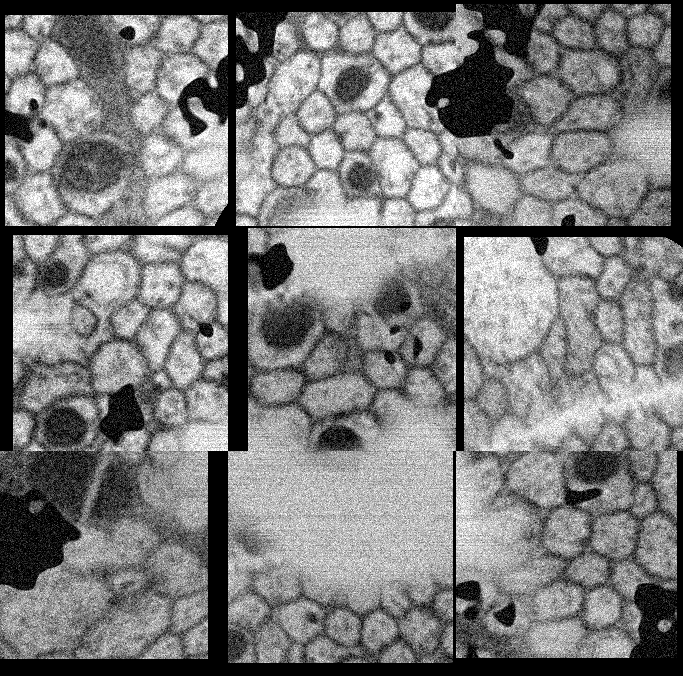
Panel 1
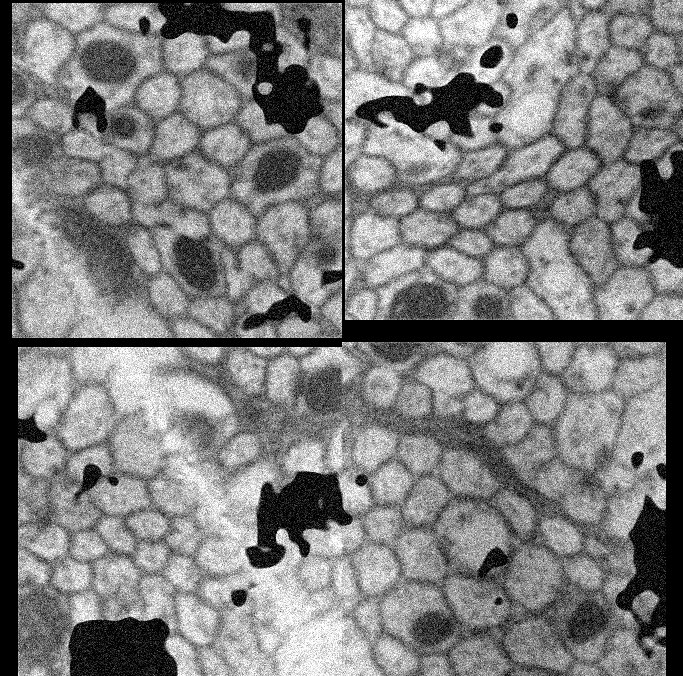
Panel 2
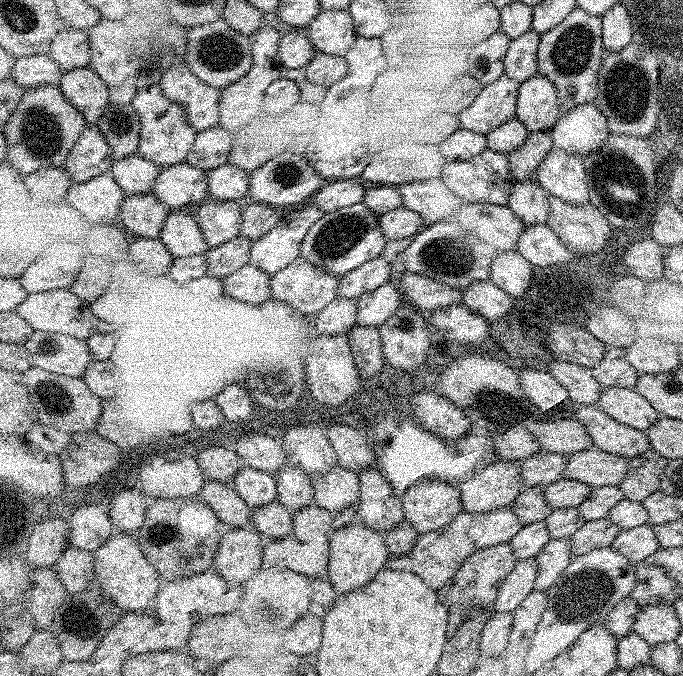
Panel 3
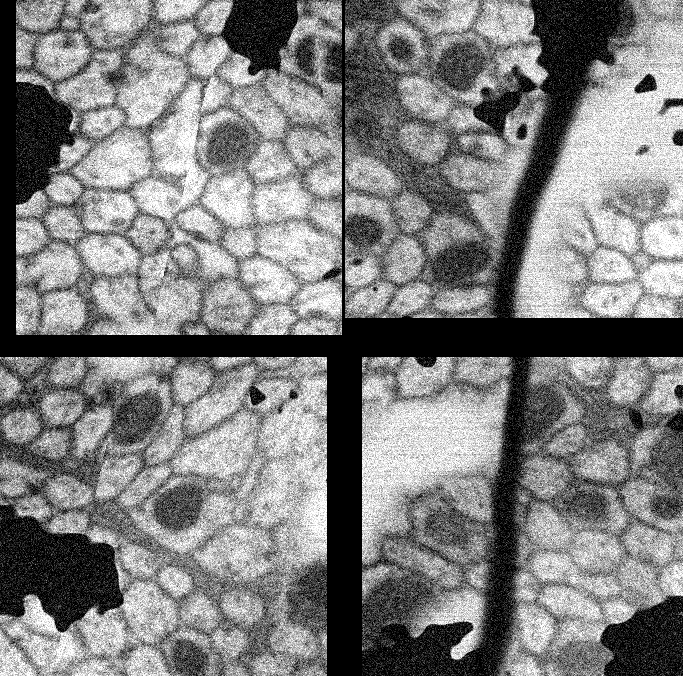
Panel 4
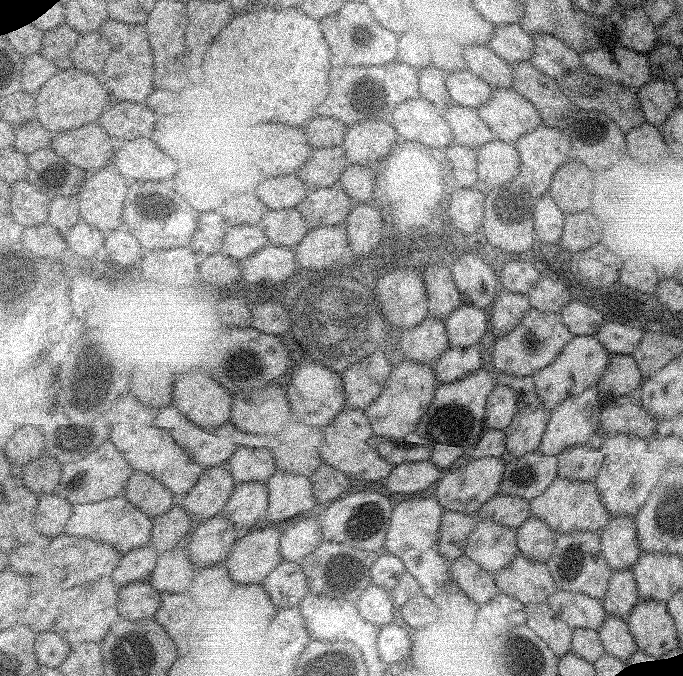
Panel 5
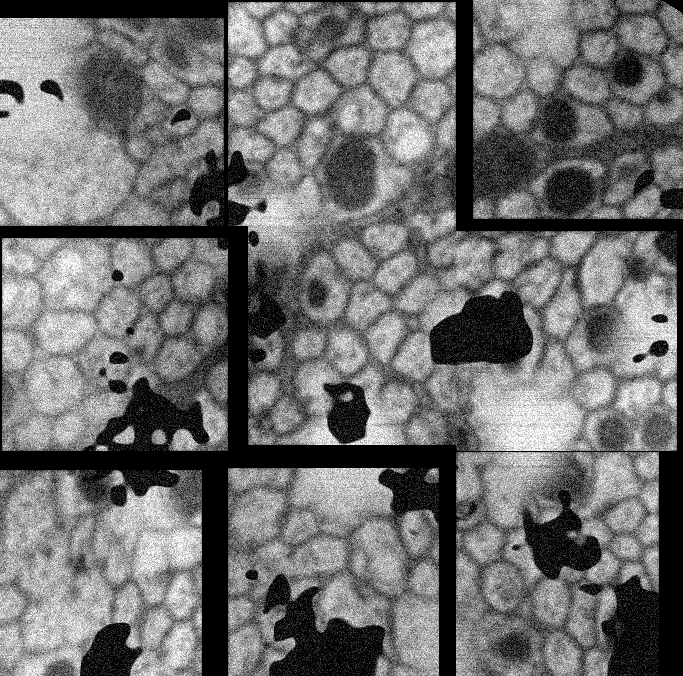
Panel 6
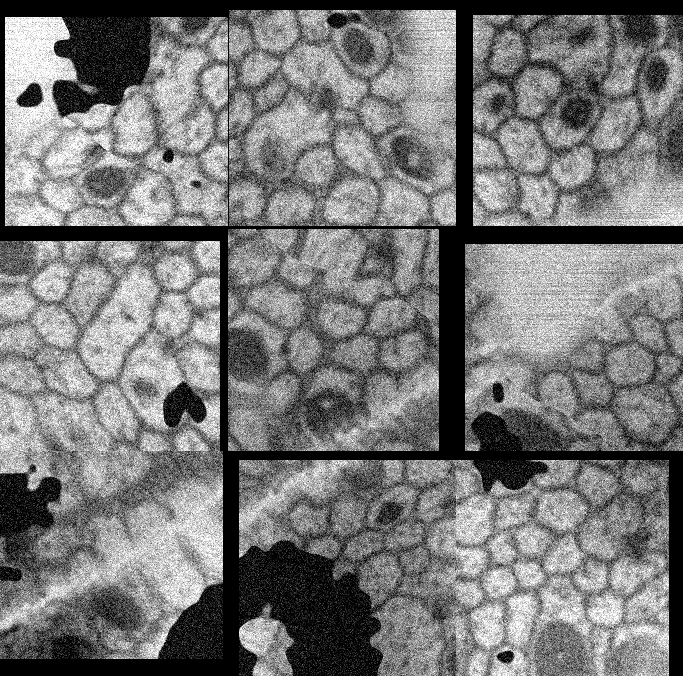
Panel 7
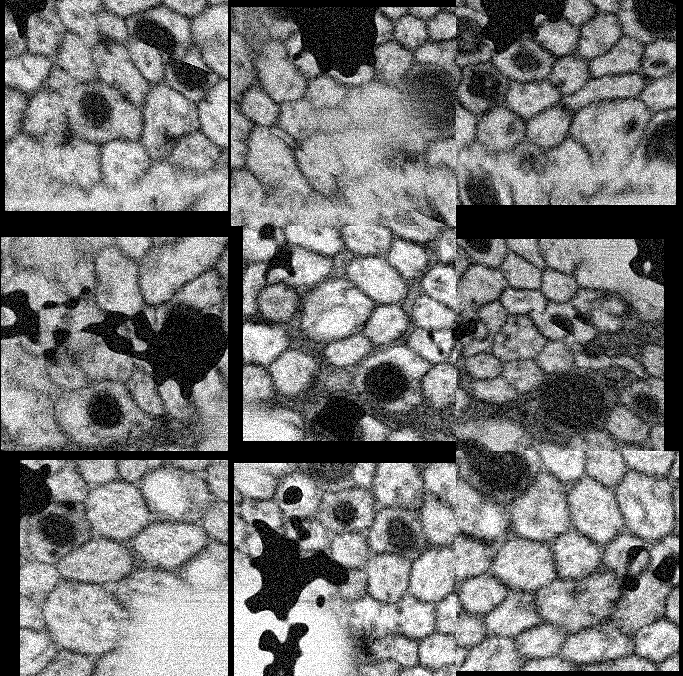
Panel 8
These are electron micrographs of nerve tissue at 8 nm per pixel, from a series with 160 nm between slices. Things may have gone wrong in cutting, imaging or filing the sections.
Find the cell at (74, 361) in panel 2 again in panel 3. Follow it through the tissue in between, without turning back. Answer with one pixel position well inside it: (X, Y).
(614, 372)

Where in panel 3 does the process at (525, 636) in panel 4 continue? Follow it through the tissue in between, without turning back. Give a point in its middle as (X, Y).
(518, 587)

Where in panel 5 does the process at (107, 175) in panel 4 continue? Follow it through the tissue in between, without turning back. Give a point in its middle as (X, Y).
(211, 588)

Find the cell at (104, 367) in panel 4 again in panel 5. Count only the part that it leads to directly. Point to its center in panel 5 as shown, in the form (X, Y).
(302, 438)

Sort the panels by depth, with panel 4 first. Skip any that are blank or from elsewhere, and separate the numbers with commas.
4, 6, 8, 7, 2, 1, 3, 5

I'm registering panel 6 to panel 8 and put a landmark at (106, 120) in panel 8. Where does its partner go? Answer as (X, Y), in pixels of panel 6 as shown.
(235, 655)

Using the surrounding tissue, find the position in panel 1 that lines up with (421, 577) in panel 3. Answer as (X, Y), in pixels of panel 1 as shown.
(520, 371)

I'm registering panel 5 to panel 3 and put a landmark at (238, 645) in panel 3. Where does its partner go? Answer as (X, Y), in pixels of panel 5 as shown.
(139, 107)

